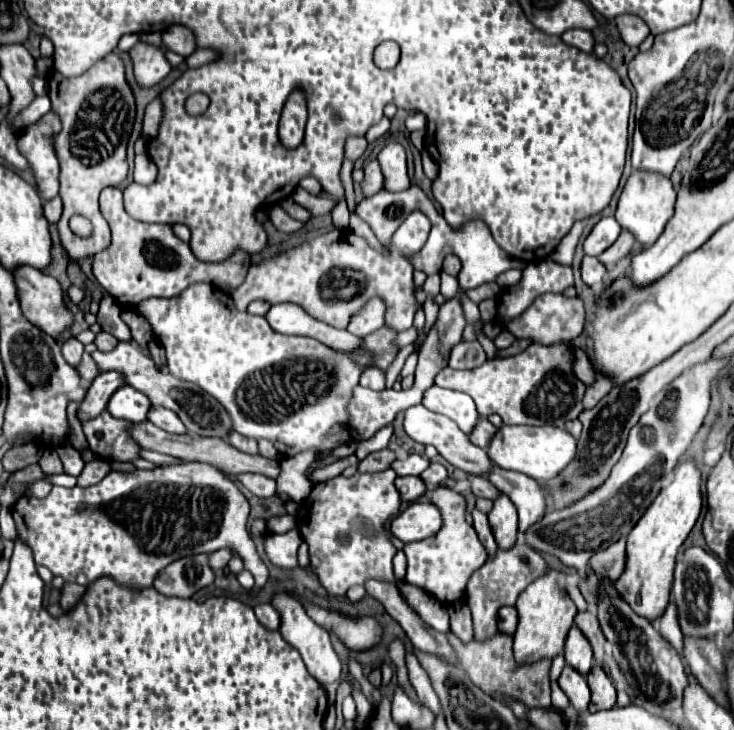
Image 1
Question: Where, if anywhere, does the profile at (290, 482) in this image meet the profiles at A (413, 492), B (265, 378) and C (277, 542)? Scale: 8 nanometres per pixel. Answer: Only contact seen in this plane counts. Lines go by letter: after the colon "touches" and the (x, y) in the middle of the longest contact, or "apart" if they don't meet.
A: apart
B: touches (303, 451)
C: apart

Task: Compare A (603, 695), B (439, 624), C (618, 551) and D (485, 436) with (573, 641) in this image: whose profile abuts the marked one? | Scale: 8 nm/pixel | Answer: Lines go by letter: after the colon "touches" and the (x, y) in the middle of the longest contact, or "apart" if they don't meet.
A: touches (591, 669)
B: apart
C: apart
D: apart

